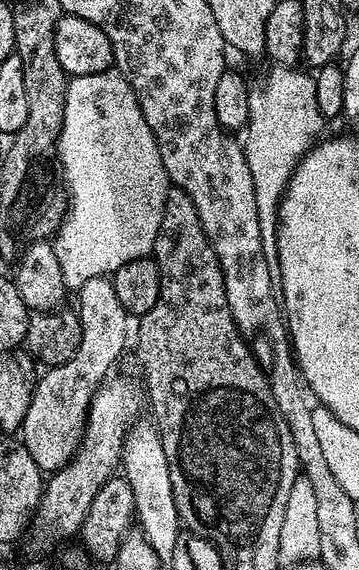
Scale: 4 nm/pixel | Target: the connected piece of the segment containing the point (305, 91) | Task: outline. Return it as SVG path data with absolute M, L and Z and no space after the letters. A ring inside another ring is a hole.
M277 64L269 68L266 83L250 92L250 124L244 134L244 149L248 172L252 172L252 184L256 188L256 212L260 216L264 256L270 265L271 278L278 280L282 276L278 263L278 207L282 205L282 195L298 162L315 145L324 119L316 104L313 73L301 74L301 69Z

